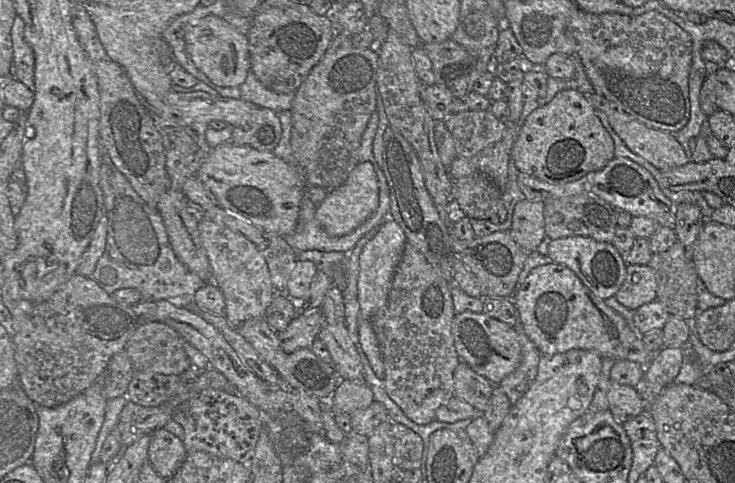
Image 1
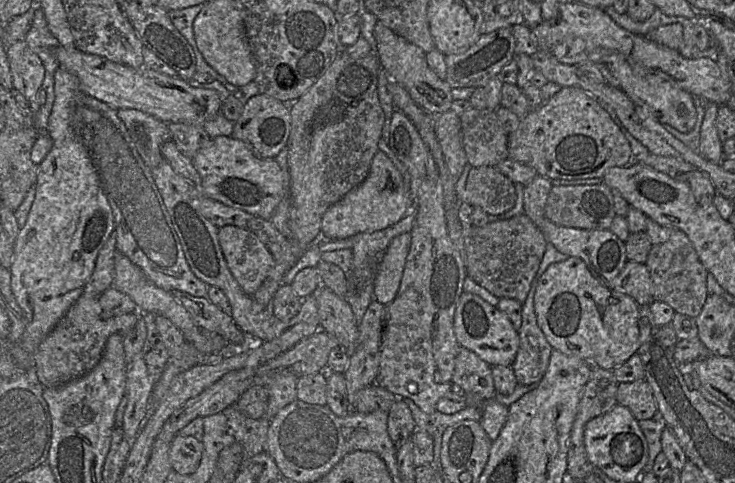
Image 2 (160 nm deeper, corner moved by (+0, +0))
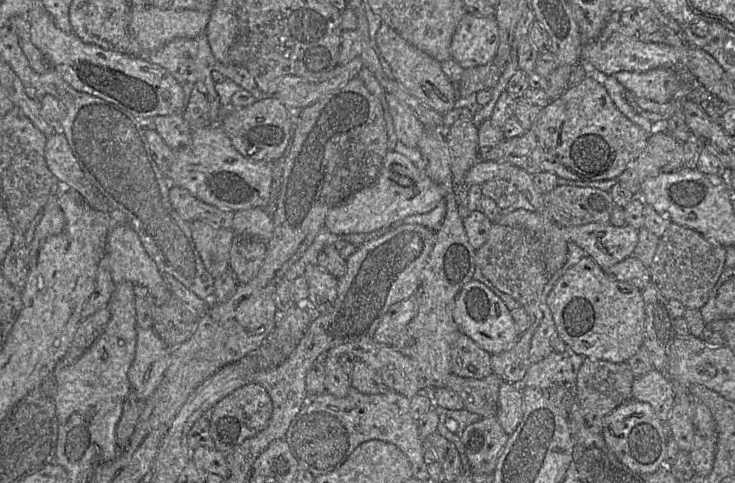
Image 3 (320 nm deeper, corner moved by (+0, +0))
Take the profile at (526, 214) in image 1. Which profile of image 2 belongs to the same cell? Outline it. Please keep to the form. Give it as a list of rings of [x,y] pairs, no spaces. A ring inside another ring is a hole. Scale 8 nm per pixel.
[[[541,175],[524,186],[524,213],[536,225],[540,226],[545,218],[545,205],[551,188],[551,180]]]

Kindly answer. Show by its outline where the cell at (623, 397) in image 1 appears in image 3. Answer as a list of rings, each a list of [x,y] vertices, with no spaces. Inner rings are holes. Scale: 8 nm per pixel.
[[[656,369],[637,377],[632,385],[632,399],[650,404],[664,423],[675,404],[675,390],[671,379]]]

